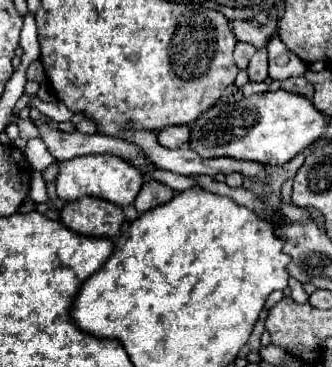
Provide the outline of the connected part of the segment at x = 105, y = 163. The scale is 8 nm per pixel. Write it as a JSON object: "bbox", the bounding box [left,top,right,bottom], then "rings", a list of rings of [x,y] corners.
{"bbox":[56,154,142,208],"rings":[[[98,154],[98,156],[78,156],[72,160],[60,162],[56,194],[64,202],[74,202],[82,196],[94,196],[94,198],[102,198],[124,208],[134,202],[134,198],[140,192],[140,186],[142,186],[142,174],[132,164],[126,164],[126,160],[118,156]]]}

